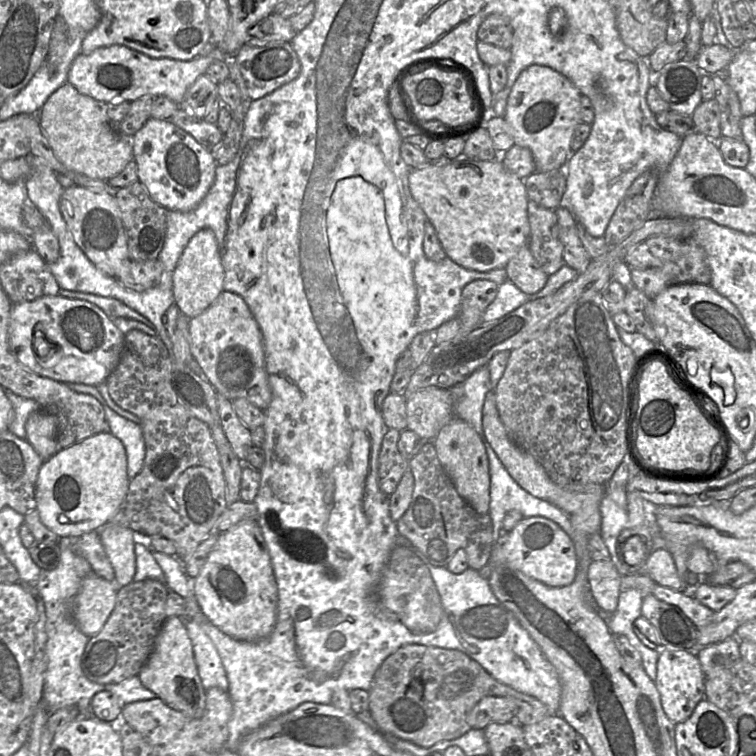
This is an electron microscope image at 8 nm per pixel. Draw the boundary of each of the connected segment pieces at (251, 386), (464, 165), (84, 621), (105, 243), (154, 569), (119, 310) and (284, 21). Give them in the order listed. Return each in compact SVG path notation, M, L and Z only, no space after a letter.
M223 291L200 315L189 319L191 355L214 387L217 395L233 401L245 398L265 411L272 400L265 365L265 350L261 330L244 299Z
M463 154L454 159L442 156L426 167L411 168L409 185L414 199L435 227L446 255L459 266L478 272L504 269L519 250L528 245L529 199L524 180L505 168L502 157L480 161L469 159Z
M94 571L84 580L80 591L73 600L72 618L86 636L99 633L113 612L119 586Z
M73 185L60 197L60 211L77 246L96 268L117 278L123 263L129 259L127 236L114 194L95 193Z
M135 532L136 573L133 581L153 579L166 584L163 569L153 556L153 549L150 546L151 539L152 537L148 534Z
M60 288L59 295L65 298L80 299L90 302L104 311L104 313L112 320L118 317L128 318L140 321L153 329L154 325L143 315L126 306L121 301L102 297L90 293L64 290Z
M272 13L249 29L246 44L260 47L270 42L291 42L296 34L289 18Z

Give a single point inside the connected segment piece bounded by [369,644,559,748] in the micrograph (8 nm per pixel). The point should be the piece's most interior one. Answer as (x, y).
(423, 694)

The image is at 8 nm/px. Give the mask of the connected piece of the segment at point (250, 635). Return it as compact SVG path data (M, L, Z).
M244 520L219 534L216 545L195 579L195 595L201 610L212 624L232 638L254 642L271 634L277 619L278 586L268 547L257 520Z

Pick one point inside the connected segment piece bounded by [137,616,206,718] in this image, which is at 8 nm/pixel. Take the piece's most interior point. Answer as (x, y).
(170, 672)

